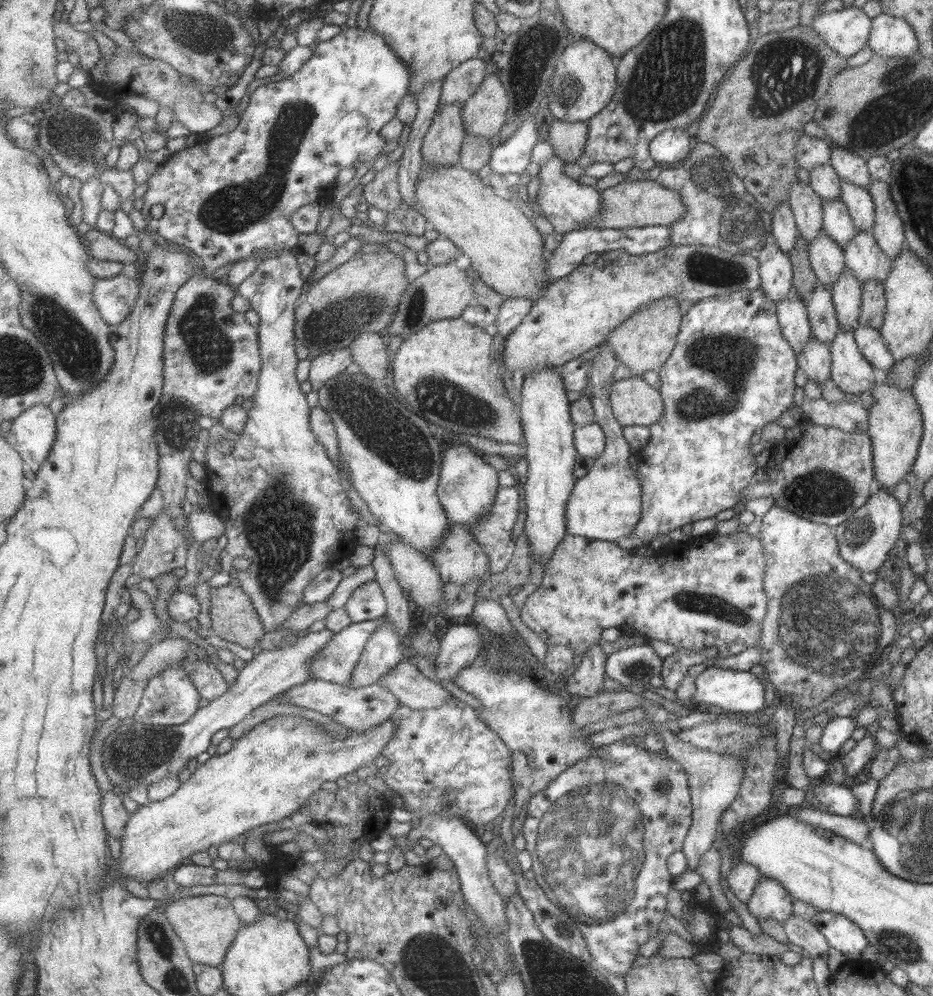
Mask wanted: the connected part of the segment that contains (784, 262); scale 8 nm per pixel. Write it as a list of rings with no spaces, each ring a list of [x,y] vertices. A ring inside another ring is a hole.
[[[773,240],[766,242],[758,255],[761,290],[776,304],[793,294],[793,266],[789,254]]]

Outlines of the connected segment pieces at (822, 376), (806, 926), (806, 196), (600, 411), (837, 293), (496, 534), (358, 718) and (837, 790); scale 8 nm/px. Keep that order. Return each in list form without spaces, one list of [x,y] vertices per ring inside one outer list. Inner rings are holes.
[[[814,334],[797,356],[798,367],[802,368],[808,380],[816,381],[823,388],[831,378],[831,346],[818,341]]]
[[[793,914],[782,924],[788,940],[792,944],[800,946],[804,950],[805,956],[814,958],[828,952],[830,945],[827,938],[812,922],[808,922],[808,920]]]
[[[794,181],[789,194],[789,205],[794,213],[799,234],[812,243],[823,229],[822,199],[809,184]]]
[[[607,341],[598,347],[600,352],[592,359],[586,388],[581,392],[588,395],[593,402],[596,423],[606,435],[606,444],[602,454],[594,460],[592,468],[578,480],[577,488],[569,501],[567,518],[571,534],[616,543],[620,538],[631,536],[637,523],[641,521],[643,493],[637,473],[632,471],[628,464],[629,442],[626,441],[624,427],[613,414],[609,398],[614,383],[612,376],[619,361]]]
[[[846,267],[842,271],[842,277],[838,277],[831,288],[831,292],[839,328],[856,330],[856,327],[860,326],[859,316],[862,306],[863,284]]]
[[[519,485],[502,487],[490,514],[483,517],[473,533],[483,550],[490,556],[492,574],[504,573],[516,554],[514,528],[522,512],[523,488]]]
[[[318,678],[290,688],[288,692],[280,694],[279,697],[276,696],[276,699],[327,714],[344,727],[356,730],[356,732],[368,732],[368,730],[390,721],[390,718],[398,712],[398,708],[403,704],[392,689],[378,683],[362,688],[352,688],[349,685],[341,685]]]
[[[825,778],[820,784],[814,784],[812,790],[816,799],[830,808],[830,813],[852,817],[856,810],[860,810],[860,802],[848,783],[838,785]]]

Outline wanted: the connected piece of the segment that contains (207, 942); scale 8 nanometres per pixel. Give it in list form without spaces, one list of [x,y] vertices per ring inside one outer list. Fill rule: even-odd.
[[[222,895],[188,896],[167,907],[171,923],[187,944],[194,963],[222,967],[234,941],[246,924],[238,914],[231,898]]]

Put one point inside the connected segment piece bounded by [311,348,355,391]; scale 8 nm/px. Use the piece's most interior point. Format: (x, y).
(331, 364)

